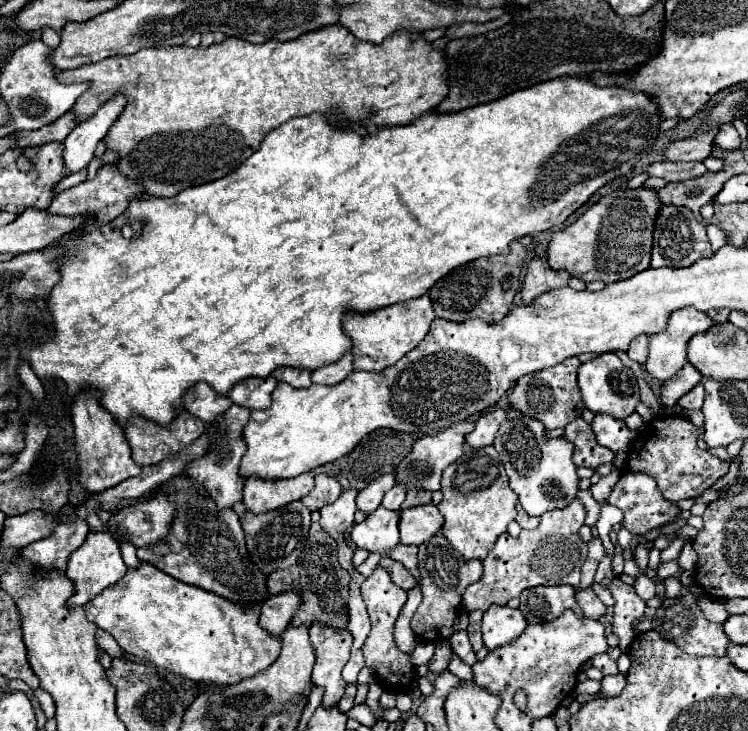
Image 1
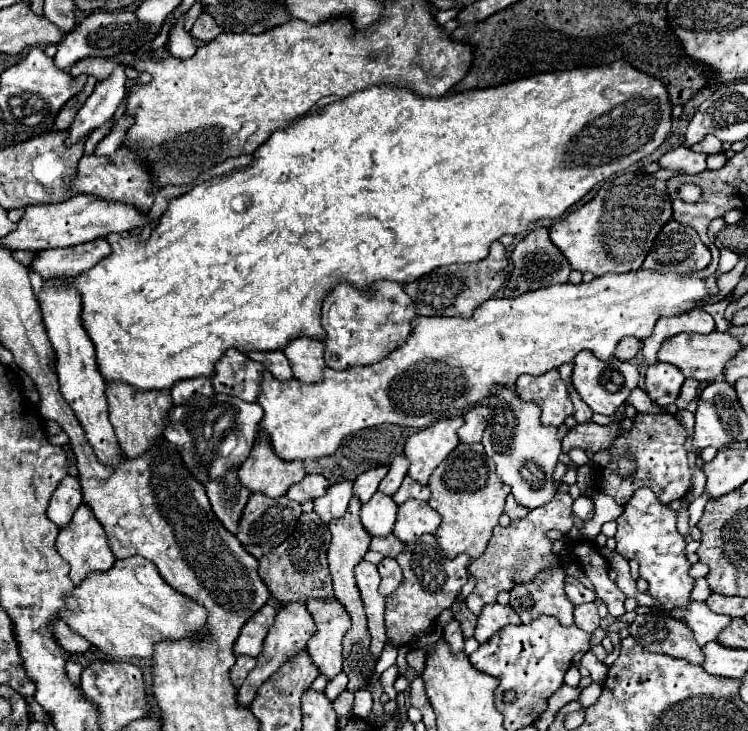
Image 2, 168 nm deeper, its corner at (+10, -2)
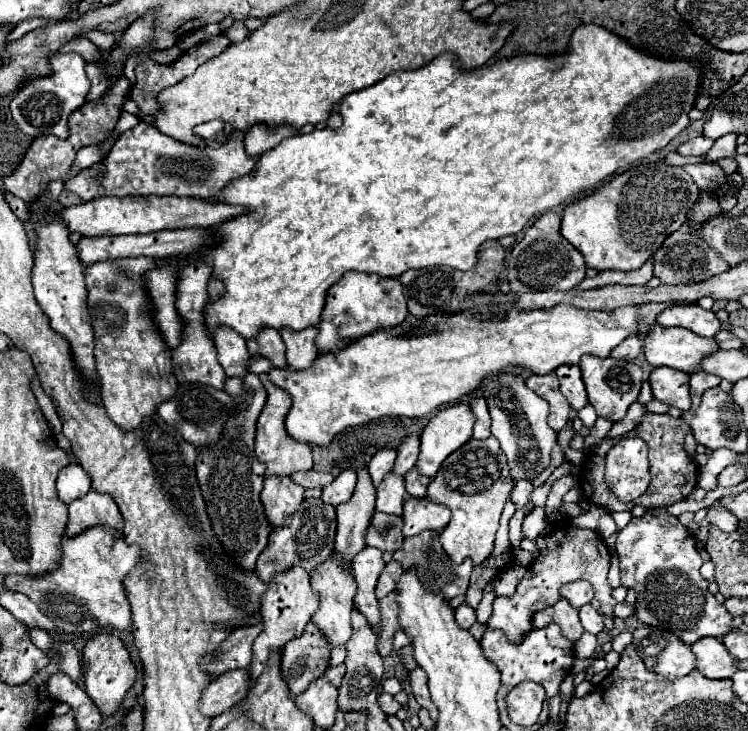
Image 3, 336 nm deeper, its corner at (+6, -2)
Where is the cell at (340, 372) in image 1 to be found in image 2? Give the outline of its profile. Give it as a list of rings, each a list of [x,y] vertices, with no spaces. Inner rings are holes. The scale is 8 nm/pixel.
[[[298,339],[286,347],[284,355],[288,357],[294,377],[302,383],[320,383],[324,379],[324,343],[316,339]]]

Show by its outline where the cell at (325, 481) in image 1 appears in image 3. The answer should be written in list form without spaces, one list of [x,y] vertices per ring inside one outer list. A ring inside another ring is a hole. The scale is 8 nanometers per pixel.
[[[298,471],[298,473],[294,473],[292,475],[292,479],[298,483],[298,485],[302,485],[302,487],[326,487],[334,477],[330,475],[330,473],[322,473],[322,471]]]

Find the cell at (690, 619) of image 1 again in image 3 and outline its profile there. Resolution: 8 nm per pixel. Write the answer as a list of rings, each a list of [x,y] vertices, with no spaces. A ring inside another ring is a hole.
[[[640,625],[632,635],[632,645],[646,669],[660,677],[678,679],[694,669],[694,653],[690,651],[690,645],[682,643],[676,635],[670,635],[670,631]]]

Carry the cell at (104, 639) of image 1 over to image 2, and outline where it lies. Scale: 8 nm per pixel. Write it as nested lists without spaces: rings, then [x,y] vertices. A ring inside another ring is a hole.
[[[58,621],[54,625],[54,633],[58,635],[58,641],[62,643],[62,647],[68,653],[86,653],[92,649],[92,643],[86,641],[82,635],[78,635],[76,631],[72,631],[64,621]]]

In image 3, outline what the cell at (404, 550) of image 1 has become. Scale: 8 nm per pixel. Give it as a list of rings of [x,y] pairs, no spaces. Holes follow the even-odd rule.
[[[376,511],[366,533],[366,543],[382,551],[398,551],[404,543],[402,517]]]

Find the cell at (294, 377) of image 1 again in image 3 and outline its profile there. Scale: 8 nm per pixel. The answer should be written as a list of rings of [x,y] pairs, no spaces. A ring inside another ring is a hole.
[[[264,327],[254,339],[248,341],[248,351],[250,355],[262,355],[270,359],[276,367],[286,367],[286,357],[284,357],[284,343],[280,339],[280,333],[272,327]]]

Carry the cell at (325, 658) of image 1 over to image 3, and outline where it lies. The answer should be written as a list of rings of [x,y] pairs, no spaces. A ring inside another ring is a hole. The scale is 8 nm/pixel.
[[[330,553],[330,557],[310,573],[310,583],[320,595],[320,607],[314,613],[312,621],[328,637],[330,645],[342,645],[344,647],[352,635],[350,613],[352,613],[352,599],[356,595],[356,579],[354,579],[352,565],[344,565],[340,553]]]

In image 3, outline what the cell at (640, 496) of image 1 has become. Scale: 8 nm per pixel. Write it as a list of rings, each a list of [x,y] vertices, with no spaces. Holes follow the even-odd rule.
[[[650,509],[642,517],[632,517],[632,521],[622,531],[618,531],[616,555],[620,559],[622,587],[636,591],[634,615],[640,623],[666,629],[682,639],[686,645],[702,637],[720,637],[732,631],[732,615],[714,599],[714,595],[708,591],[708,581],[700,575],[702,559],[696,551],[694,537],[676,517],[668,515],[666,509]]]

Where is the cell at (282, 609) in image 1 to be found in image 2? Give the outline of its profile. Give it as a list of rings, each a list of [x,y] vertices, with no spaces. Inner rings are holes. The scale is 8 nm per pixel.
[[[266,603],[260,611],[256,611],[246,625],[240,631],[240,637],[234,643],[234,651],[236,655],[250,655],[250,657],[258,657],[258,653],[262,651],[264,639],[268,629],[272,627],[274,619],[276,619],[278,607],[274,603]]]

